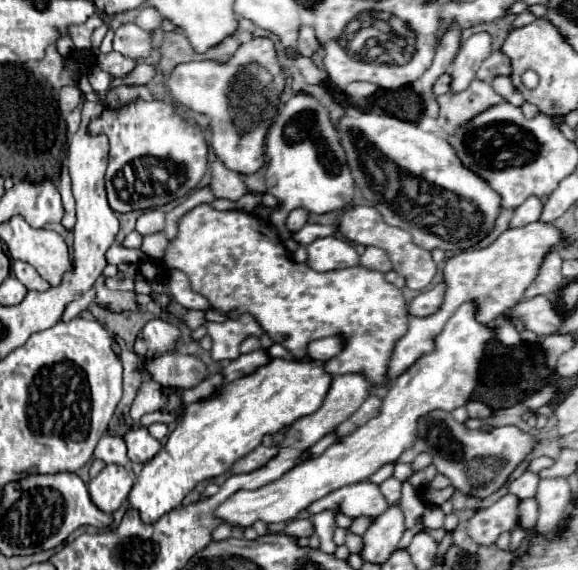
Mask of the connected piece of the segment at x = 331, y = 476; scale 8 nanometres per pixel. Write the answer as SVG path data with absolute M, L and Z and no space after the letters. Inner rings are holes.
M462 305L438 335L436 351L422 357L418 365L392 381L378 417L360 425L354 433L342 437L342 441L330 445L320 457L292 467L276 481L270 481L254 491L236 491L214 511L214 517L240 529L252 527L256 521L286 523L304 511L312 501L322 499L340 487L372 477L384 463L396 461L402 451L410 447L418 417L434 409L454 411L468 403L478 381L478 361L482 361L482 349L492 337L494 331L474 321L474 305Z

